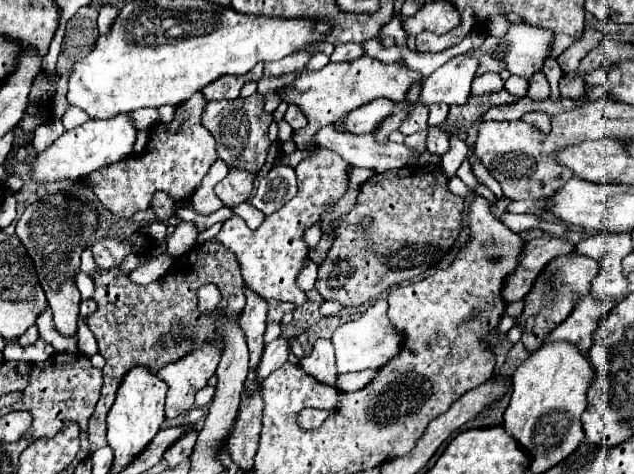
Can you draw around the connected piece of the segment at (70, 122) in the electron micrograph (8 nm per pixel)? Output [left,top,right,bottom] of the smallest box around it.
[63,106,90,130]

